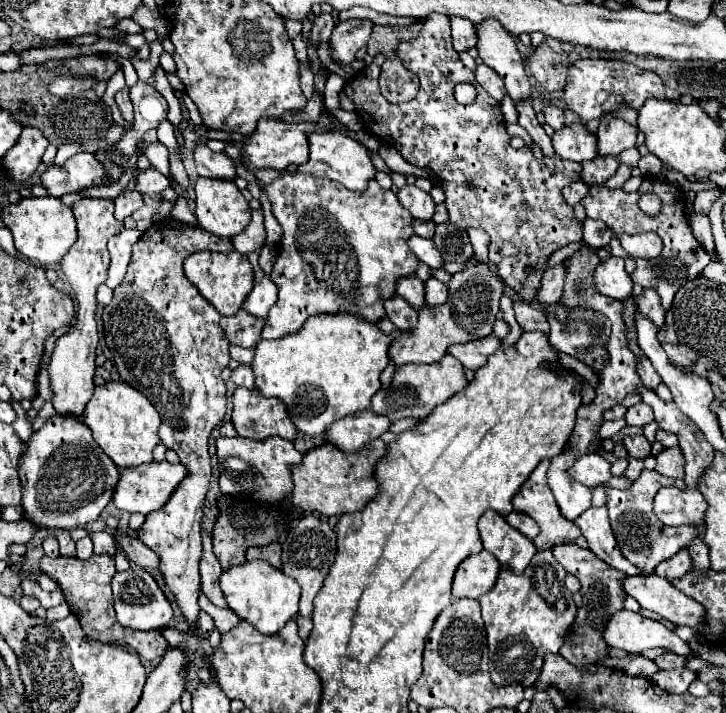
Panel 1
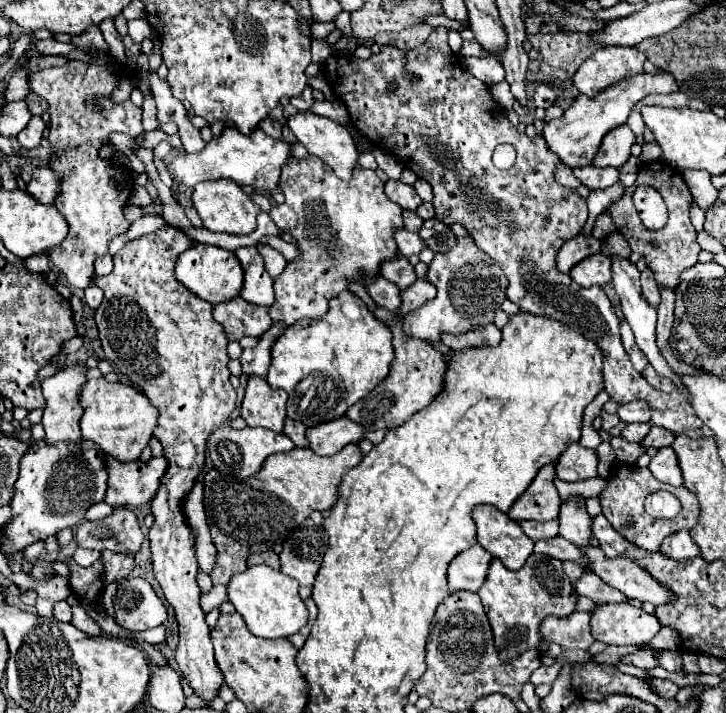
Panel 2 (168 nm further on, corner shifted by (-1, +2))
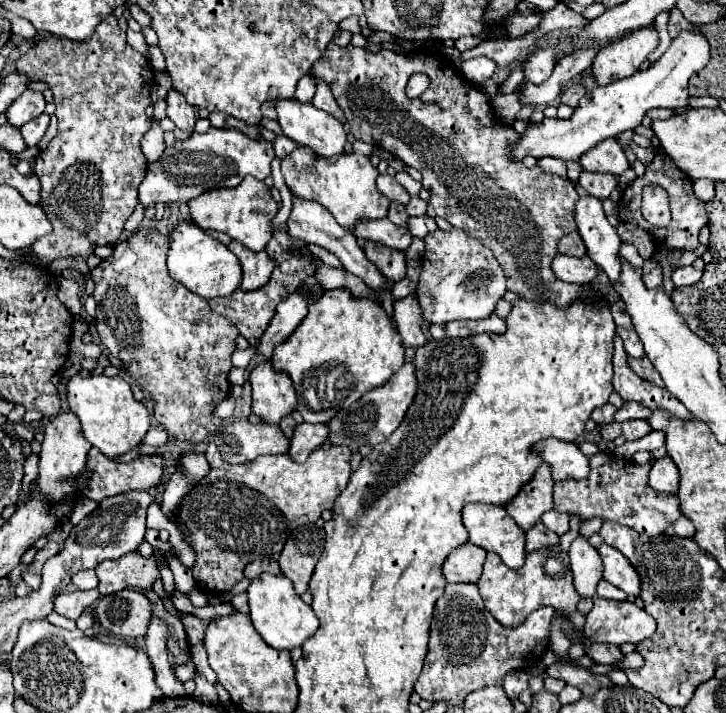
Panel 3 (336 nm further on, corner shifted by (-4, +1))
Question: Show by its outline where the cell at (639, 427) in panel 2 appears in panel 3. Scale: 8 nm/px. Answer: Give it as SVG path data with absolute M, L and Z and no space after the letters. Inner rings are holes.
M628 420L622 424L622 436L626 440L638 440L650 432L650 426L646 420Z

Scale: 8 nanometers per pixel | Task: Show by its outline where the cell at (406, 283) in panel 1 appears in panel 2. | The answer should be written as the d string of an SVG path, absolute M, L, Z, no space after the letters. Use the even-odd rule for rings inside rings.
M401 255L399 257L393 257L389 261L383 261L381 275L387 281L395 283L401 291L407 289L409 285L413 285L413 281L417 279L415 277L415 271L413 271L413 265L407 261L407 257L401 257Z

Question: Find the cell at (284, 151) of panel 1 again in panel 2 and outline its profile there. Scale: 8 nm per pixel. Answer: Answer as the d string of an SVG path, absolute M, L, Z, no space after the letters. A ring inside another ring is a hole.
M285 127L285 133L281 139L269 137L265 131L255 129L251 135L241 135L237 129L223 129L221 137L211 139L201 153L181 153L171 165L169 173L177 183L185 183L193 187L201 181L215 181L215 179L231 179L237 185L247 187L263 187L273 191L279 183L279 171L285 165L285 161L291 157L293 145L295 145L293 133L289 133L289 127Z

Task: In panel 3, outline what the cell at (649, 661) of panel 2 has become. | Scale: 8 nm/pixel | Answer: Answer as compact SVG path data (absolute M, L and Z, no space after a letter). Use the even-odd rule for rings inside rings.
M590 644L586 646L586 656L596 664L612 664L616 660L622 660L622 652L612 644Z

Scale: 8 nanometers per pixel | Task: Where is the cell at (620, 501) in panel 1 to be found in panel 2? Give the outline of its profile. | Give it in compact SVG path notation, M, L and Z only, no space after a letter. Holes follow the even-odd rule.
M617 465L611 471L611 475L607 477L607 487L599 495L603 515L609 519L613 529L619 535L623 535L627 541L633 541L633 545L637 545L639 549L643 549L647 553L657 553L661 547L661 541L665 537L669 537L669 533L677 533L677 529L693 529L693 525L697 525L697 521L701 517L701 505L699 505L697 497L681 485L681 501L683 501L681 515L677 519L653 519L651 515L645 513L643 501L649 493L653 493L657 489L667 489L667 485L661 481L655 481L655 477L649 473L649 469L641 469L635 465L633 467L631 465Z

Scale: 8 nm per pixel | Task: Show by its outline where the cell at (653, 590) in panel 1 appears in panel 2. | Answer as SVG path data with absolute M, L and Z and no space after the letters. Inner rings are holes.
M589 545L587 557L595 567L595 573L611 587L625 593L629 599L637 599L643 603L653 605L669 605L675 601L675 593L671 589L665 589L653 575L649 575L645 569L635 565L631 559L617 557L607 559L603 551L595 545Z

